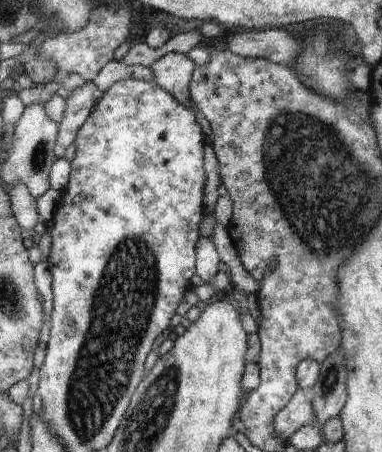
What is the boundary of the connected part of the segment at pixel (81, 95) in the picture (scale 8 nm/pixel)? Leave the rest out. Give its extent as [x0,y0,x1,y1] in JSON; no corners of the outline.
[54,82,104,159]

